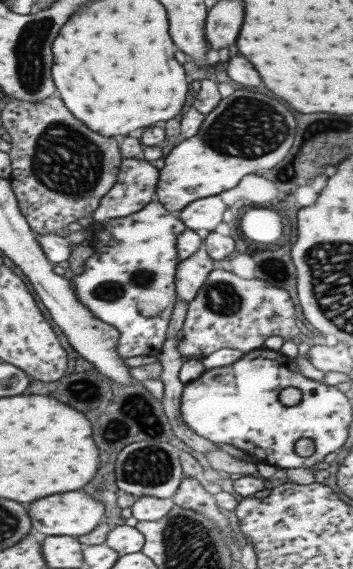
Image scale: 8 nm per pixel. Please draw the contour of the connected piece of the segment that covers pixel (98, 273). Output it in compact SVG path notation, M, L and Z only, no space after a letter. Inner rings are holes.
M153 198L135 214L93 222L91 229L94 238L87 244L94 254L84 261L82 272L74 276L75 298L92 316L119 332L115 347L120 359L140 355L157 357L176 301L174 275L179 260L174 243L185 230L183 223ZM144 290L158 292L158 304L162 306L159 316L146 317L136 311L136 302Z

